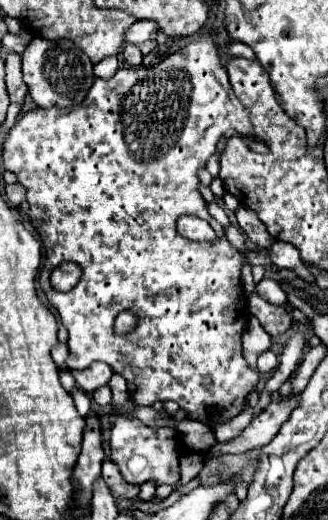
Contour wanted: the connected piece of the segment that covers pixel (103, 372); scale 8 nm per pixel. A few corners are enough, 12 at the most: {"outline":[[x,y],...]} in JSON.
{"outline":[[93,363],[71,371],[85,393],[109,383],[113,371],[107,363]]}

